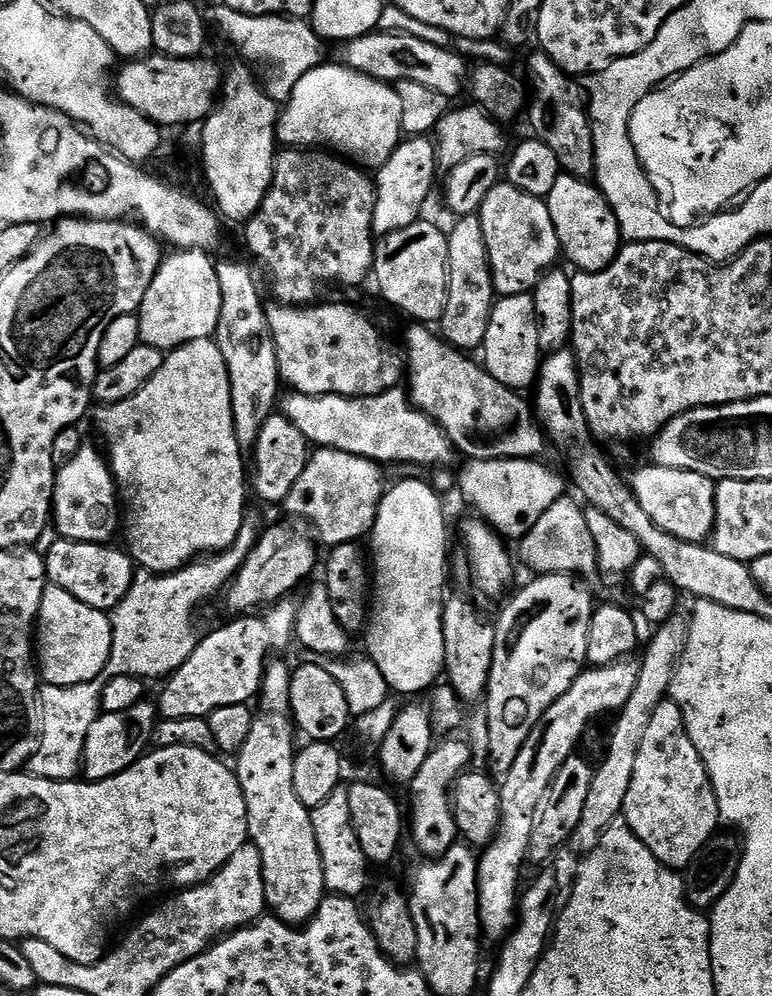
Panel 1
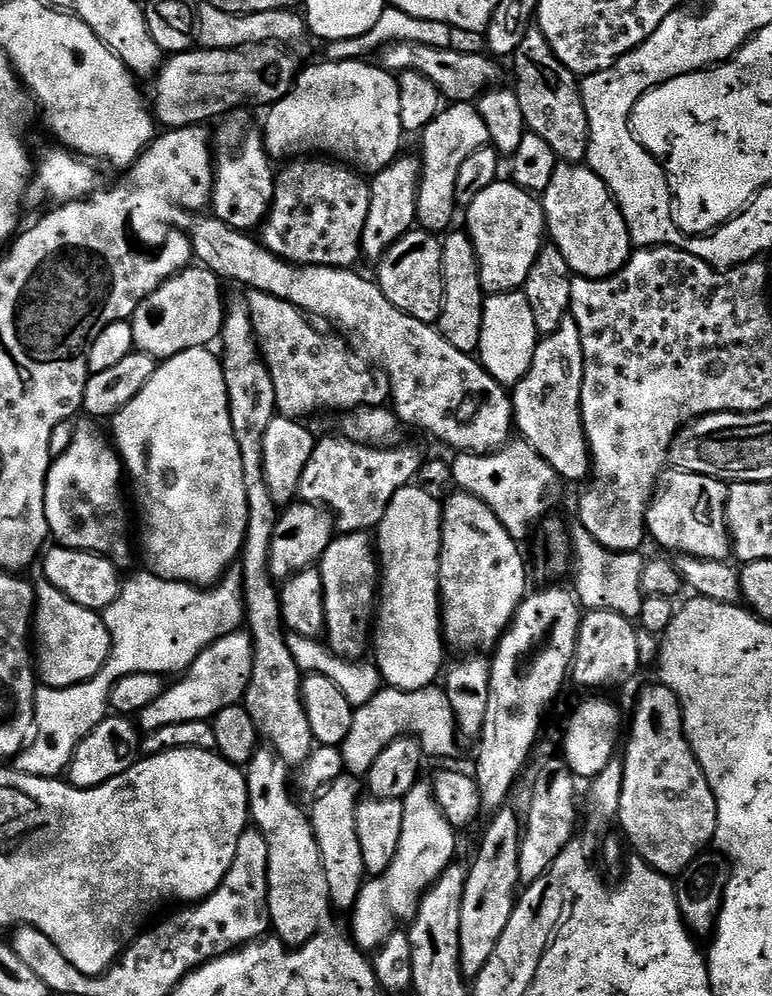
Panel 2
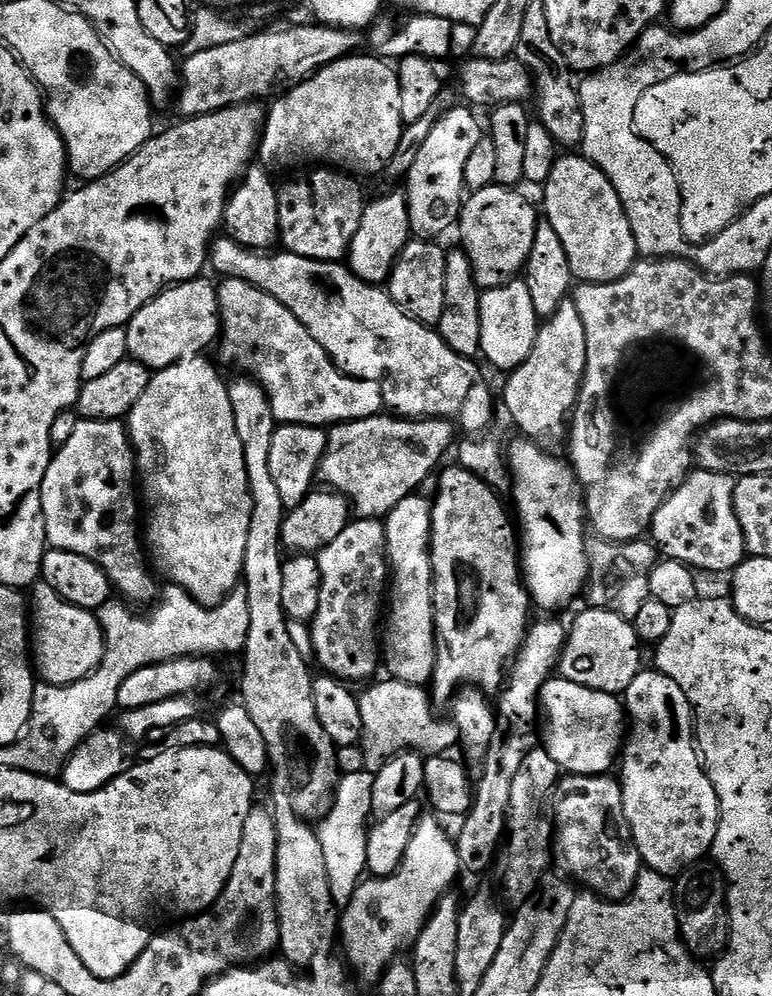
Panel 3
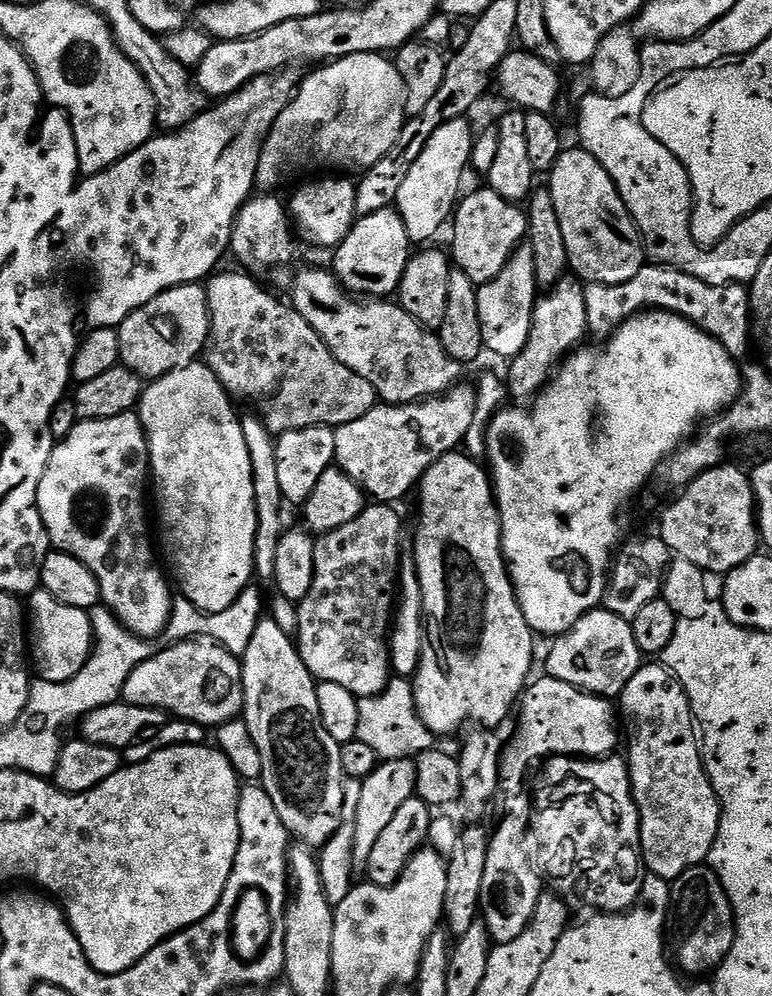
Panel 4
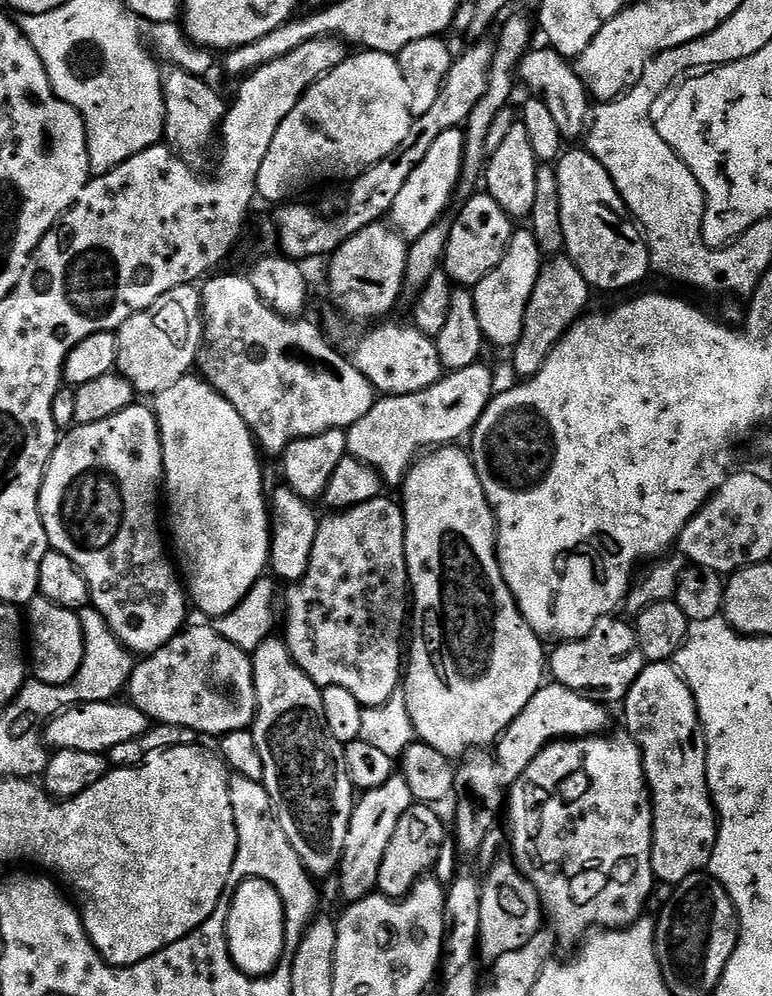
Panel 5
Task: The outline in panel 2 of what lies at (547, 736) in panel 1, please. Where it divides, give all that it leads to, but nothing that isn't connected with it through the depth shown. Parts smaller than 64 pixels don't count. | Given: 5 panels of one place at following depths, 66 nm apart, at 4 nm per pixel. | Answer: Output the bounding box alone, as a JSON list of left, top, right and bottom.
[460,783,530,978]

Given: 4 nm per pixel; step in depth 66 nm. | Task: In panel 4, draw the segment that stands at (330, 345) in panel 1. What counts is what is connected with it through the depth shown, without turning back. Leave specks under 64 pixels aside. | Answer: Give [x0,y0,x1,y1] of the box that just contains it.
[206,271,378,434]

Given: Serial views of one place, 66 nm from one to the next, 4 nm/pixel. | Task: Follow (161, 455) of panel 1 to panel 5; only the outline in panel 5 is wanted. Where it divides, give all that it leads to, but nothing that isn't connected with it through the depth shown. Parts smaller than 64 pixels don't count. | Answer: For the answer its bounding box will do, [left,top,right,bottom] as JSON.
[154,375,270,618]

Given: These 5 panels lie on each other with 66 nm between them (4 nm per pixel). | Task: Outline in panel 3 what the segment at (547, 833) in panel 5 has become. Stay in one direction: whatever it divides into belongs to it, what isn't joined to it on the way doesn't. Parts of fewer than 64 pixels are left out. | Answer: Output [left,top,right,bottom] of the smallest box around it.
[554,774,642,902]

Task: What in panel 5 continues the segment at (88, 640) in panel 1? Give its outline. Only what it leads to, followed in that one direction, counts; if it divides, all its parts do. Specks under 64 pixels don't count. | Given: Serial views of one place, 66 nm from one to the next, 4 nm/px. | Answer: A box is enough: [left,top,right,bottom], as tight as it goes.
[26,595,84,684]

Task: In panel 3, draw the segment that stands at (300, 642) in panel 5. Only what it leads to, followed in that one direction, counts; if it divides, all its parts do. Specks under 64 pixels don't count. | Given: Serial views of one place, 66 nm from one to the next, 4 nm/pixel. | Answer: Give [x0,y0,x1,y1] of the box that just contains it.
[310,519,390,682]

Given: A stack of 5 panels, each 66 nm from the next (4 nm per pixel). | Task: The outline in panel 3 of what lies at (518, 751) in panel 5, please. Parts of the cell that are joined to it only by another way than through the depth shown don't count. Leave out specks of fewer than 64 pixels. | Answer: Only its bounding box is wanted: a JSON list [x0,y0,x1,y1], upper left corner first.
[538,676,628,776]

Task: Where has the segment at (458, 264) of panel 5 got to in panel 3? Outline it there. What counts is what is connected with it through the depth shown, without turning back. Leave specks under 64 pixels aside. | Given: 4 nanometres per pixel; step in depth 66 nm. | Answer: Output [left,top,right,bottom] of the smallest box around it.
[458,183,538,290]

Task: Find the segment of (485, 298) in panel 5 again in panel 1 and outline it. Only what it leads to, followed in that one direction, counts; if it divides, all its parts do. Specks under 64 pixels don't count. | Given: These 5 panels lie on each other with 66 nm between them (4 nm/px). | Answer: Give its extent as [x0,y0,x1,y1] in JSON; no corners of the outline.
[482,293,542,391]

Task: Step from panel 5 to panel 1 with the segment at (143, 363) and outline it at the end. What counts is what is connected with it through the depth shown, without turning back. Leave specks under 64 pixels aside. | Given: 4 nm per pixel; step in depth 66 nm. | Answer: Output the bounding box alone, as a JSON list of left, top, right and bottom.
[140,248,222,354]

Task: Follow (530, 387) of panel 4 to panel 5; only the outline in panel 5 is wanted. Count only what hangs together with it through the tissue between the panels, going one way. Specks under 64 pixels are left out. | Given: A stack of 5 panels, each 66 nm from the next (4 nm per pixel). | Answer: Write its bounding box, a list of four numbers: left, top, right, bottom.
[510,254,590,378]

